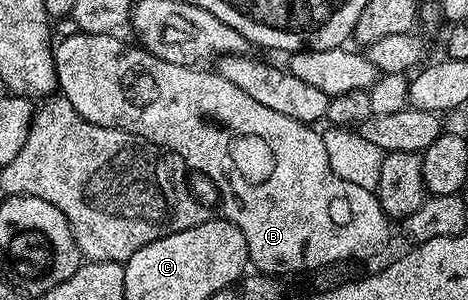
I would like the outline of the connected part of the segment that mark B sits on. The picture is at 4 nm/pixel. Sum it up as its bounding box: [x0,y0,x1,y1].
[53,32,392,276]

